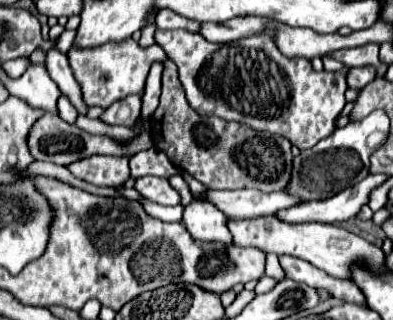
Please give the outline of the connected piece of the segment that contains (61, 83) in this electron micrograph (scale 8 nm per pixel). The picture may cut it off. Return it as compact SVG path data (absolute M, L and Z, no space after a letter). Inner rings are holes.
M50 49L46 53L46 69L48 69L52 81L60 87L62 93L66 93L70 103L78 109L78 113L86 115L88 113L88 105L82 99L82 91L80 91L78 81L74 79L74 73L70 69L68 57L64 53L58 53L56 49Z

